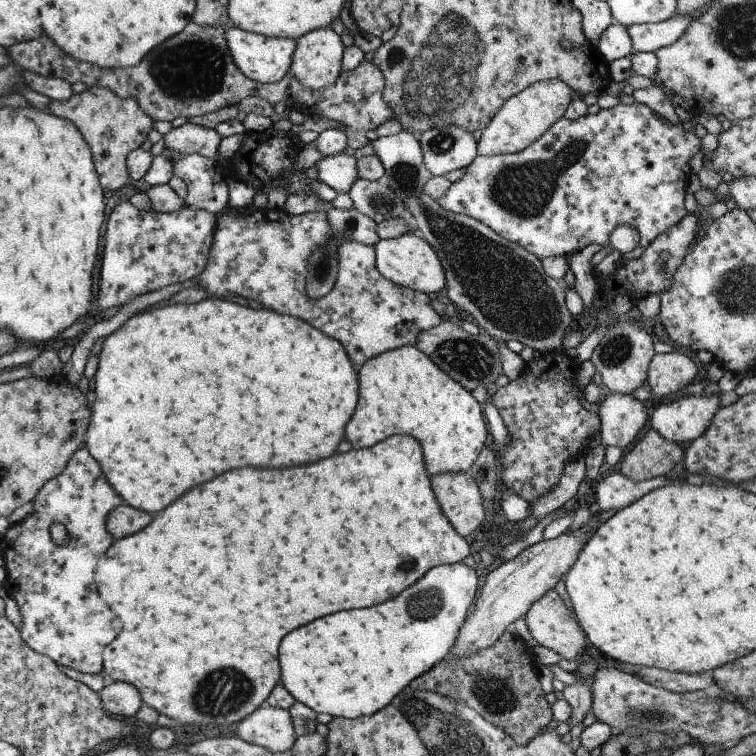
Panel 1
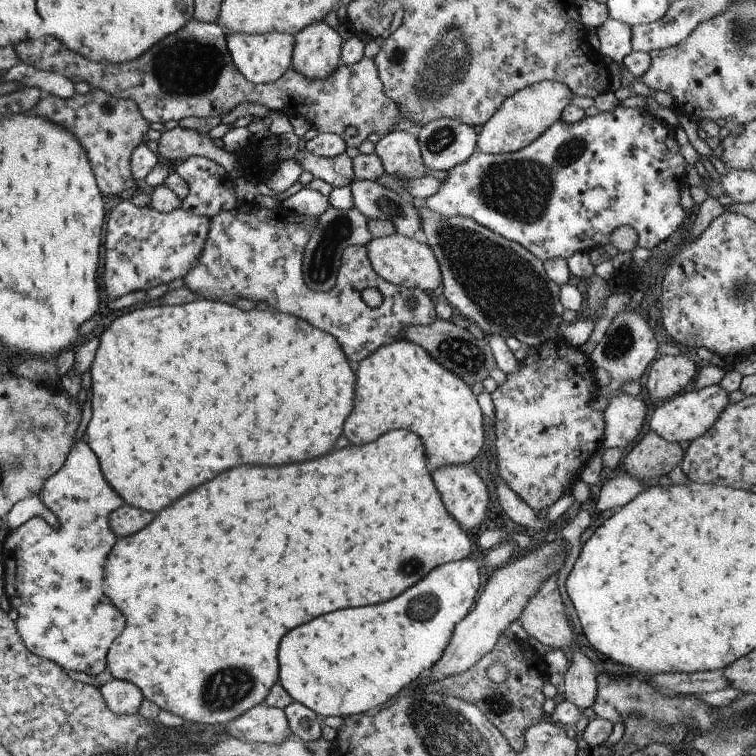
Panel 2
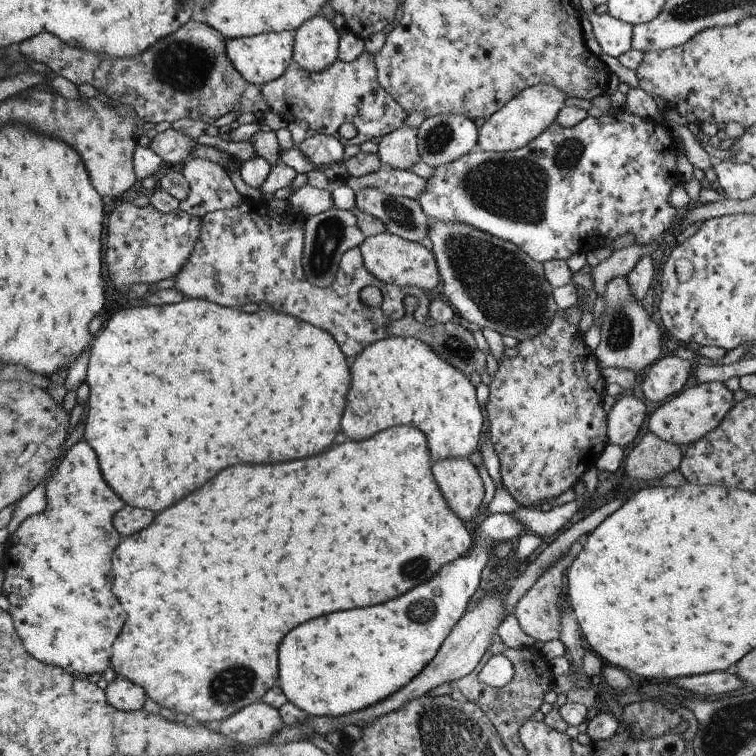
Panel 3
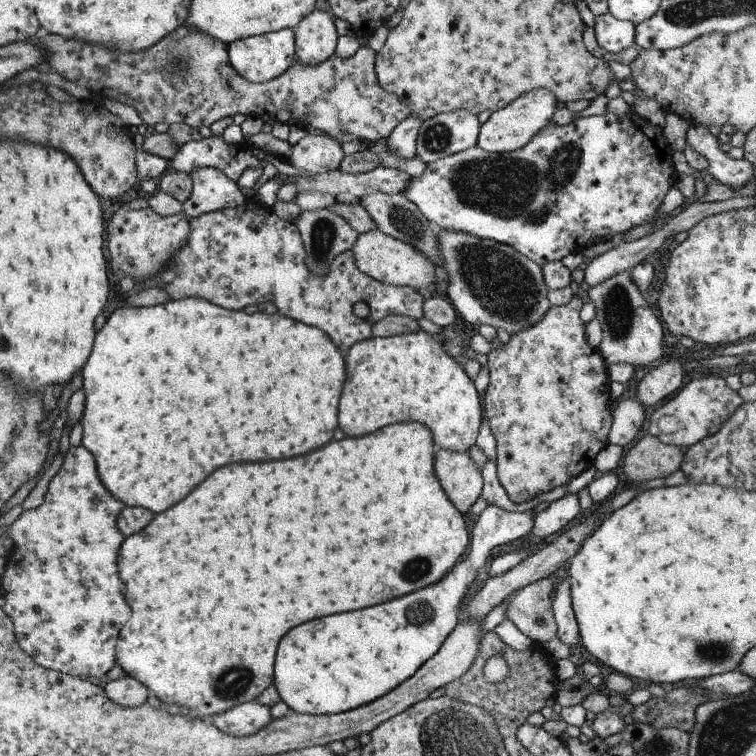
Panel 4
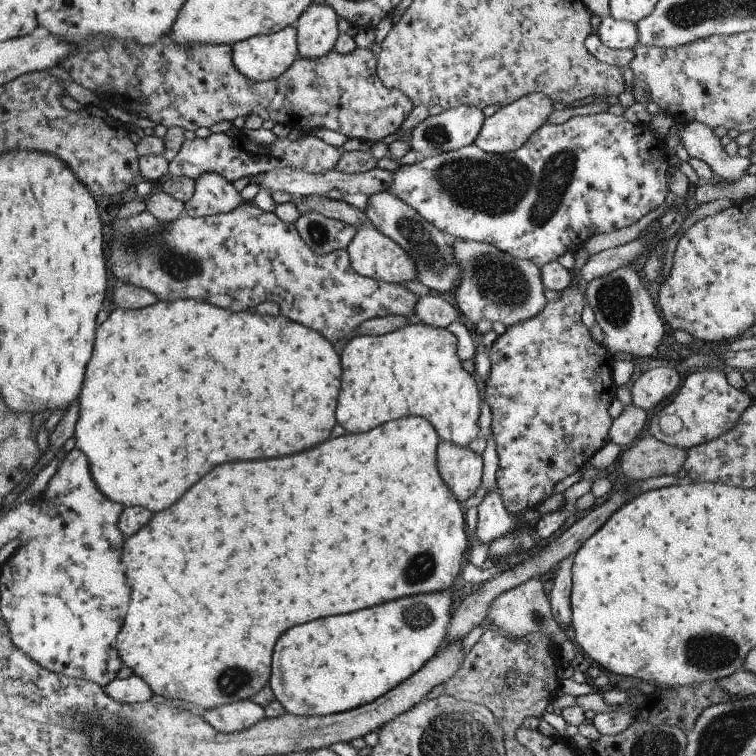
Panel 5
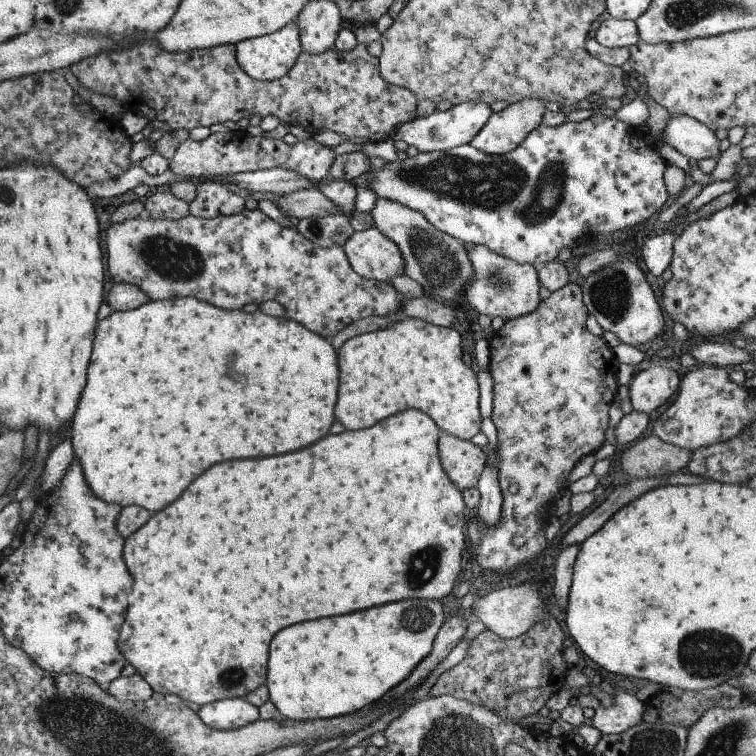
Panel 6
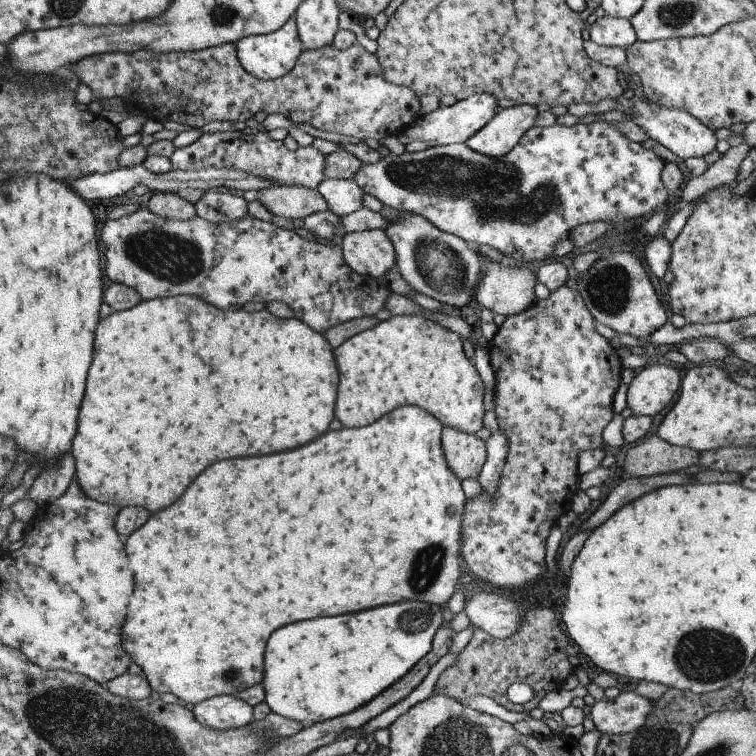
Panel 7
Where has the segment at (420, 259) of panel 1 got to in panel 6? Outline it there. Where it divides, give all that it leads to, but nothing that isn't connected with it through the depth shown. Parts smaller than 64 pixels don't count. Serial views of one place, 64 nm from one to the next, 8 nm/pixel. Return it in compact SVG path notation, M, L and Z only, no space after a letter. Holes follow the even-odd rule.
M374 226L353 231L342 244L347 262L355 274L374 281L389 281L403 273L403 258L394 242Z

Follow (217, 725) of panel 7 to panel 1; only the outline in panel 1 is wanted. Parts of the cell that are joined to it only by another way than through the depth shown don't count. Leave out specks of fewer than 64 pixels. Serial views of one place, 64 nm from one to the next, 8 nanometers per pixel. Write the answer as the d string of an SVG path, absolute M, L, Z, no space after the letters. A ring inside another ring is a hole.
M265 703L235 724L235 734L271 754L289 750L296 739L287 709L270 707Z

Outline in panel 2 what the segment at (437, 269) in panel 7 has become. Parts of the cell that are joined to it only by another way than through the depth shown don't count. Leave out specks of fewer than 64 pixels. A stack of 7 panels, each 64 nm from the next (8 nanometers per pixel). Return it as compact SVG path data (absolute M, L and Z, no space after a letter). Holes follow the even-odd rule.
M354 180L349 192L355 207L363 216L371 220L393 222L395 233L411 238L421 228L415 202L389 190L376 181Z

